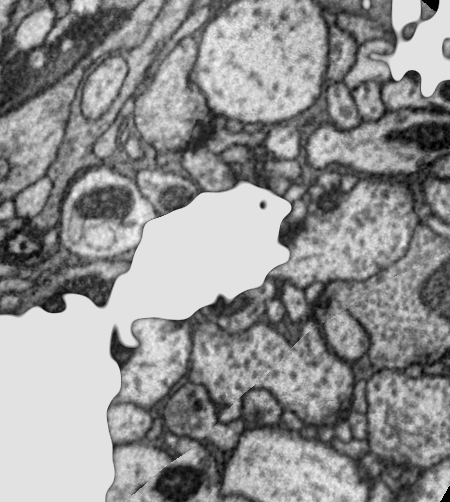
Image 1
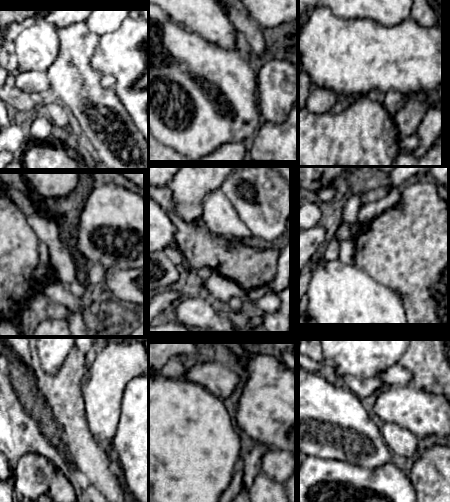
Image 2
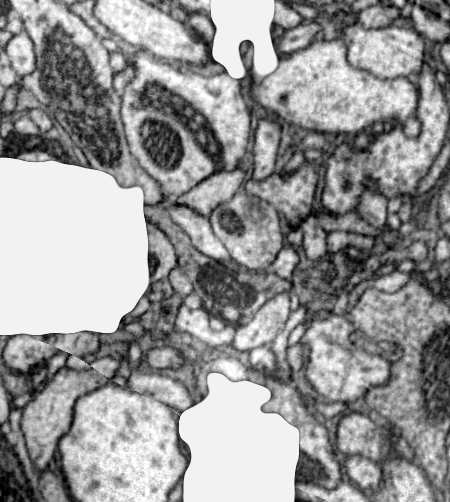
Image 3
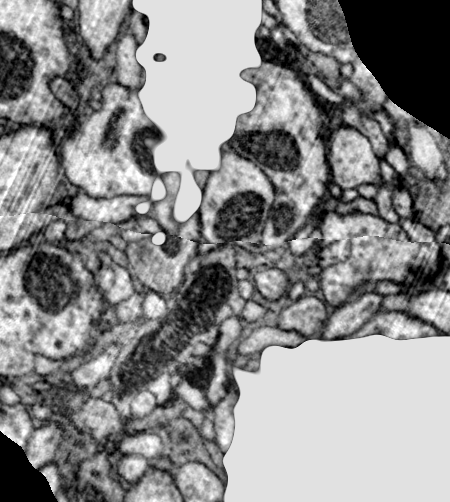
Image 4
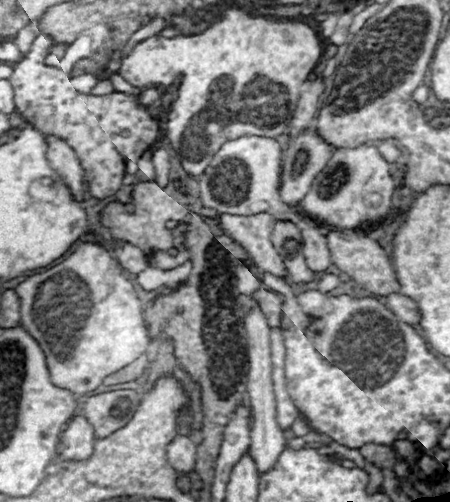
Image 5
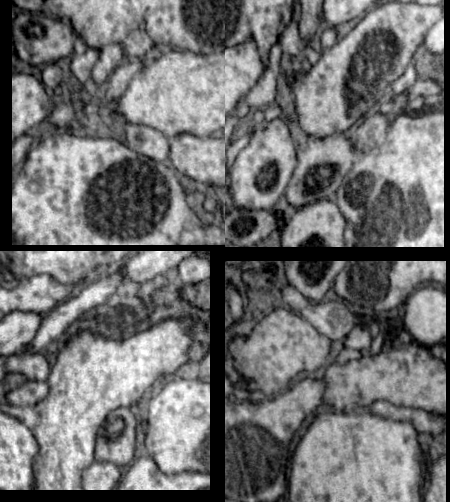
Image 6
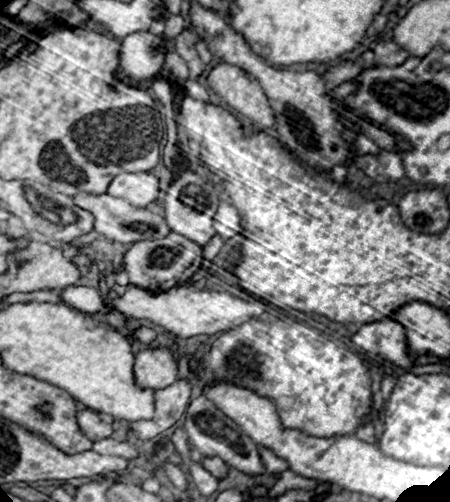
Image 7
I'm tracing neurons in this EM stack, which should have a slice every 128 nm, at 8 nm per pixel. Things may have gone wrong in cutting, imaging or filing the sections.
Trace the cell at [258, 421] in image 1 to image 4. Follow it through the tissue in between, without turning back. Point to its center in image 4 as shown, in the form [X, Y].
[54, 232]

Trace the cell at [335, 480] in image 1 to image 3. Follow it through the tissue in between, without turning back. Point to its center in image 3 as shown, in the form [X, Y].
[316, 90]

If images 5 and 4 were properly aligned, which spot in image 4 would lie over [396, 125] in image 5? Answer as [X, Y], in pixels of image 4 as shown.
[127, 75]

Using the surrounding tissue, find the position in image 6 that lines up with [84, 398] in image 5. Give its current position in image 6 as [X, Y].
[132, 462]

